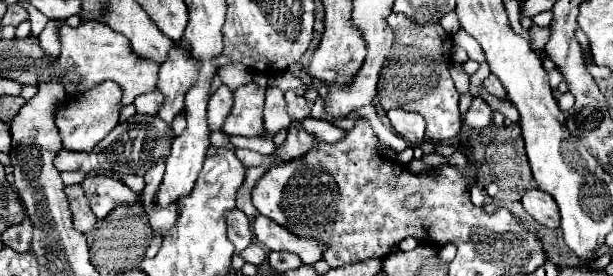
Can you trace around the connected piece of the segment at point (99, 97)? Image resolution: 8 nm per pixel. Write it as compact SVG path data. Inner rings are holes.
M104 81L84 91L84 95L78 95L76 99L68 99L64 107L58 109L56 117L56 125L62 137L62 147L68 151L92 151L94 145L100 143L118 125L122 109L120 99L122 99L122 89L120 85L114 85L114 81Z

